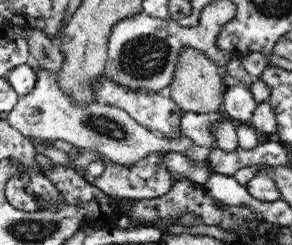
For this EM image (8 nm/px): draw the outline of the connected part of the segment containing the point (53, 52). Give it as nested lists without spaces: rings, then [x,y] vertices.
[[[33,29],[27,33],[28,47],[32,62],[49,72],[57,73],[61,70],[65,55],[61,48],[39,29]]]

